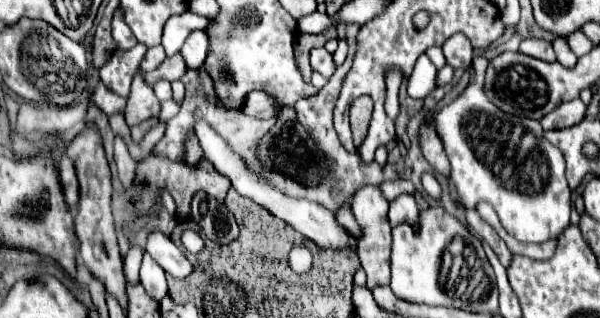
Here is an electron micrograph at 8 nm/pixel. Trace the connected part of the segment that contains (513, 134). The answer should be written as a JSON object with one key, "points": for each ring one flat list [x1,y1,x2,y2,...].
{"points":[[476,57,474,79,434,117,434,129,452,167,450,179,466,209,476,209,480,201,490,203,514,239,522,243,556,239,570,225,572,205,572,193,564,177,564,155,544,139,544,129,538,121,504,113,484,95,486,65,484,57]]}

